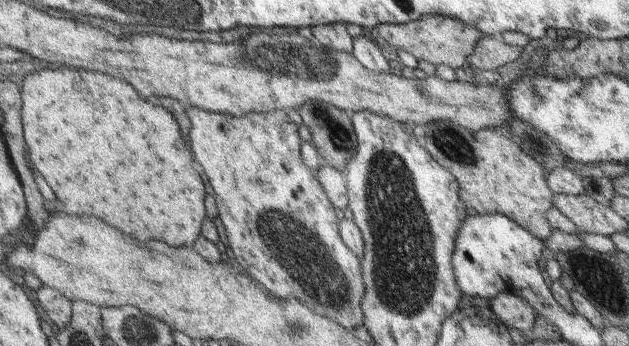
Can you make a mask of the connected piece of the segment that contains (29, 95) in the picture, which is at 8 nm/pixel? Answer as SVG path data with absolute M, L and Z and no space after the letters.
M66 66L65 69L48 70L37 69L31 72L24 79L24 87L21 94L23 95L23 128L25 131L25 140L27 151L30 151L28 158L32 161L34 169L38 169L44 179L50 183L50 187L54 189L56 197L60 199L60 203L64 203L64 209L70 215L94 215L100 217L108 223L112 223L114 227L120 227L120 231L124 231L126 235L136 235L136 239L140 241L148 241L148 239L162 239L172 247L194 247L201 234L203 233L204 217L208 217L206 213L206 185L198 173L198 169L194 167L194 157L190 153L190 149L186 147L180 127L174 119L174 115L170 111L166 111L162 105L152 105L150 101L144 101L132 85L114 79L110 75L102 75L102 73L94 73L94 71L86 71L78 68Z

